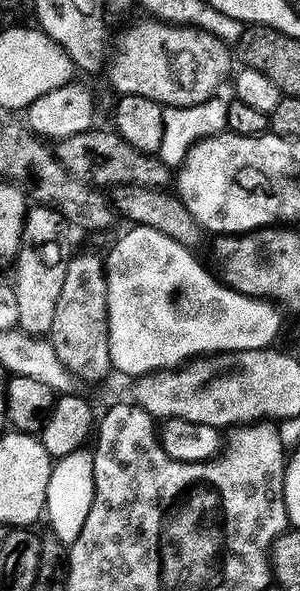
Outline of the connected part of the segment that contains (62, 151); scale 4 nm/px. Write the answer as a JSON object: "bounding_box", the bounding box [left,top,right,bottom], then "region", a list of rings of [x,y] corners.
{"bounding_box":[56,129,171,188],"region":[[[98,129],[77,132],[76,135],[68,136],[57,143],[56,157],[74,178],[99,188],[116,186],[166,188],[169,187],[169,182],[171,185],[171,167],[166,166],[159,157],[132,148],[132,144],[128,144],[128,140],[124,140],[113,129]]]}

